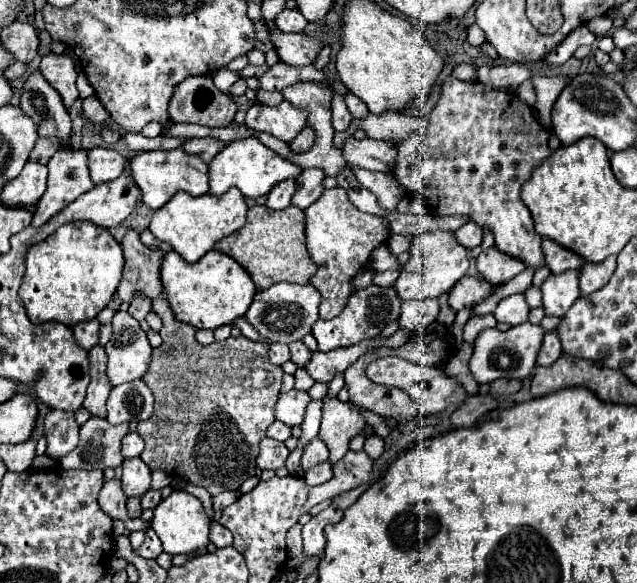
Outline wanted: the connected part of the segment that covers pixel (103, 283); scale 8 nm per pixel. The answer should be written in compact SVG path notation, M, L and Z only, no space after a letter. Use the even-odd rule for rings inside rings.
M90 221L68 223L28 251L20 299L32 323L58 321L74 327L80 321L94 319L110 303L120 285L122 269L122 247L106 229Z

